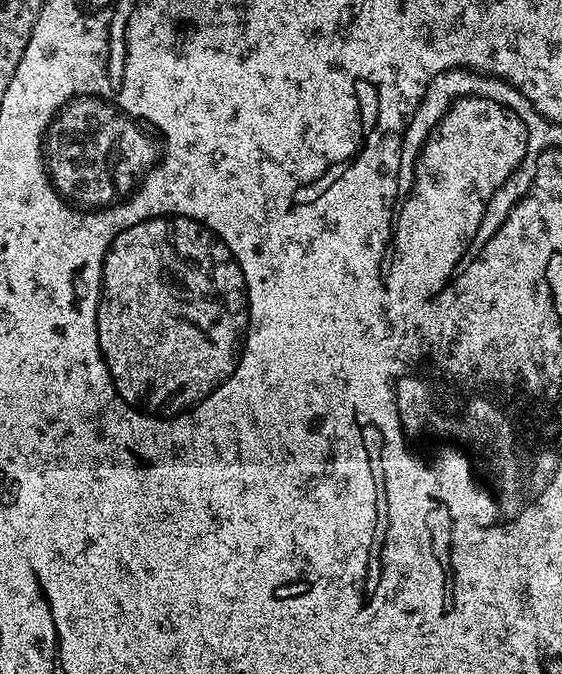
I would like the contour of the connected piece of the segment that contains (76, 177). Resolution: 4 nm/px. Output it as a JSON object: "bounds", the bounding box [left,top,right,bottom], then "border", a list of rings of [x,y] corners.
{"bounds":[44,96,158,210],"border":[[[79,96],[53,116],[52,125],[44,135],[44,162],[52,187],[65,200],[84,210],[95,210],[117,203],[139,185],[145,174],[158,163],[158,144],[137,121],[115,104],[101,100],[99,96]]]}

